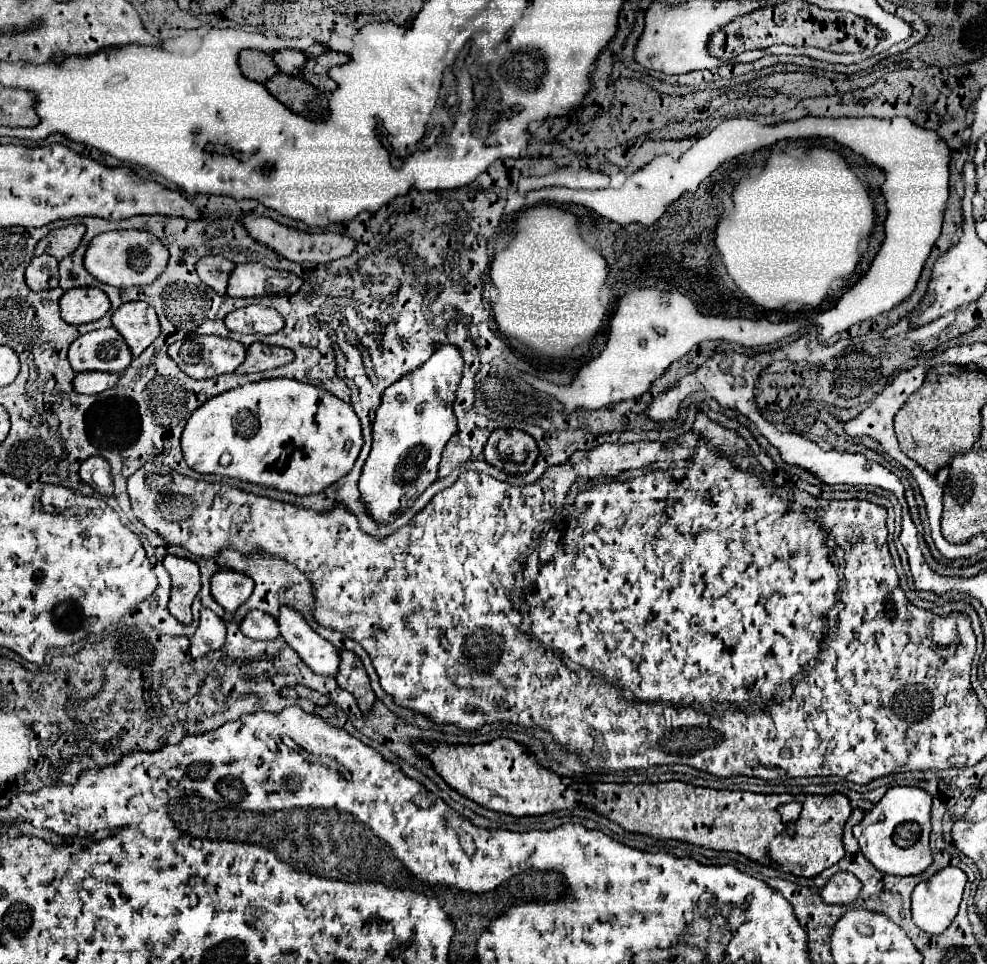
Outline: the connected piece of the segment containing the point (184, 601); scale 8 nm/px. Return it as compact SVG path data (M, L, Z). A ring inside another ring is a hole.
M168 555L164 559L164 567L172 577L172 593L168 609L182 625L190 625L192 623L190 605L200 591L198 565L190 559Z

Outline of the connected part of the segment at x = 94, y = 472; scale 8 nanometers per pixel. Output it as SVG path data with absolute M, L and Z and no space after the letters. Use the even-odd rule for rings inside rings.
M94 455L90 459L86 459L80 467L80 479L84 483L92 483L96 485L98 493L102 495L112 495L114 493L114 483L112 483L112 475L110 475L110 465L104 457Z

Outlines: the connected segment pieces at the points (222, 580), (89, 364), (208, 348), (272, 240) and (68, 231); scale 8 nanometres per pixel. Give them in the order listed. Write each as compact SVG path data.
M222 569L212 577L210 589L214 601L222 605L226 613L236 613L236 609L252 595L254 581L250 581L246 575Z
M108 327L80 335L68 349L68 361L76 373L122 373L130 365L132 355L122 335L114 327Z
M202 335L172 343L168 347L168 355L186 375L208 379L222 373L234 373L246 357L246 347L234 339Z
M248 215L248 217L244 217L244 227L248 229L248 233L254 239L258 239L266 247L274 249L276 253L280 253L282 257L292 259L292 261L328 263L328 261L334 261L334 259L350 255L352 249L354 249L354 241L344 237L344 235L338 235L338 233L304 233L304 231L298 231L298 229L292 229L292 227L284 227L284 225L268 219L268 217Z
M68 225L68 227L62 227L62 229L54 229L36 245L34 253L36 255L48 253L56 259L62 259L62 257L74 253L84 231L86 231L84 225Z

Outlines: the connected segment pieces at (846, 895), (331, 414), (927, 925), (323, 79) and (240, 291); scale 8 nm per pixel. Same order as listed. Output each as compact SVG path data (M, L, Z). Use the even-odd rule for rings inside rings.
M840 871L828 881L828 885L820 891L820 895L830 905L850 905L858 899L860 891L862 891L862 883L858 881L858 877Z
M268 379L246 383L238 389L216 395L192 413L182 433L184 459L194 471L232 477L294 495L320 493L342 475L346 475L352 469L362 443L360 421L348 403L334 397L322 387L308 385L296 379ZM224 451L232 455L232 461L226 467L220 465L220 455Z
M946 867L946 869L938 871L936 875L932 875L928 881L918 883L916 889L912 891L912 921L914 921L914 925L930 935L940 935L942 931L946 931L958 913L964 883L966 883L966 873L958 867Z
M326 51L322 55L308 53L306 65L302 69L302 77L322 91L334 91L336 83L328 77L328 69L334 65L342 65L344 61L348 61L348 55L344 53L334 53L334 51Z
M240 263L234 267L234 273L230 273L228 295L232 297L266 295L266 279L270 275L278 275L278 271L272 271L262 263Z

